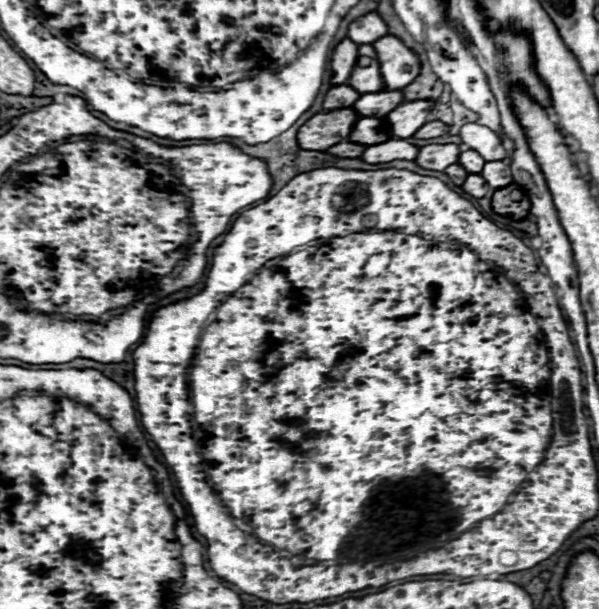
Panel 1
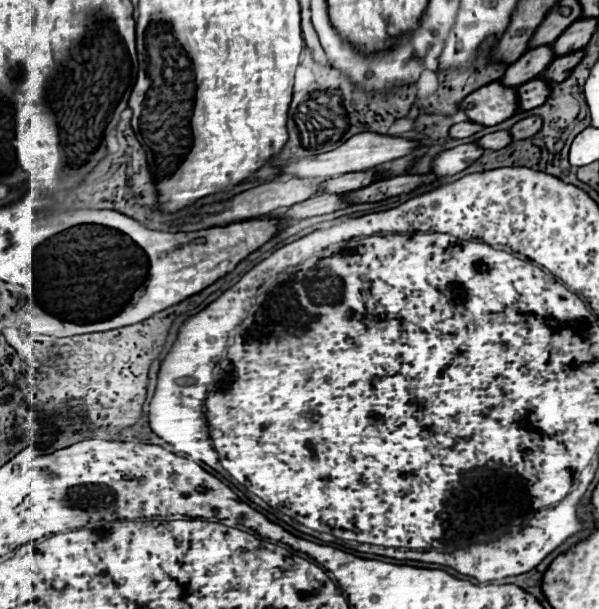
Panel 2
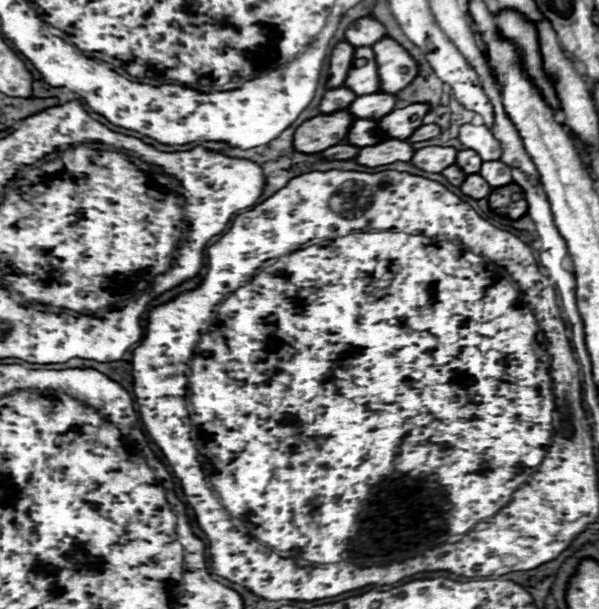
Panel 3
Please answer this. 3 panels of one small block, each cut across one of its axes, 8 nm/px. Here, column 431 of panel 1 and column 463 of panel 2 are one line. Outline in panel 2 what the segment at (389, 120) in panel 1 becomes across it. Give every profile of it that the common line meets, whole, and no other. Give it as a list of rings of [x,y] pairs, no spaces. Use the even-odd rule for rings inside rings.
[[[492,82],[462,100],[460,110],[470,122],[482,126],[496,126],[508,120],[518,108],[516,88],[506,88],[500,82]]]

